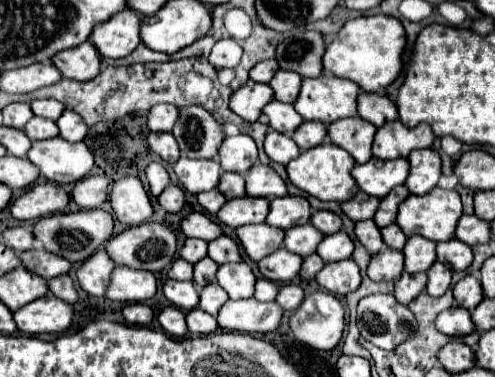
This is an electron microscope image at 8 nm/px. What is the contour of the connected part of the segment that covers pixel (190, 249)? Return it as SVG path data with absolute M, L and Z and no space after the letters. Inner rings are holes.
M185 239L183 247L179 249L179 257L189 263L197 263L199 259L207 257L207 243L201 239Z

